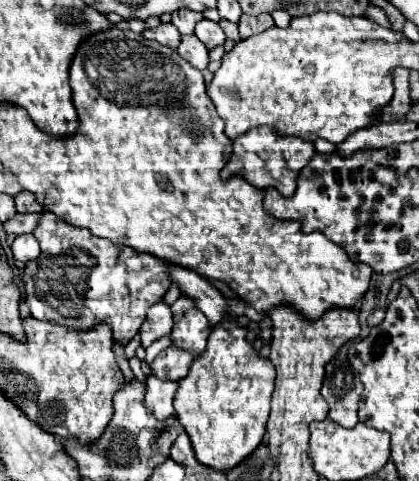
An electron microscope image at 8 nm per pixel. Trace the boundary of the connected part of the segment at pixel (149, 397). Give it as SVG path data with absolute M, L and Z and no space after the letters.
M149 377L147 381L147 395L145 395L145 407L149 413L153 413L159 421L171 417L175 413L173 399L179 385L169 381L157 381L157 377Z

